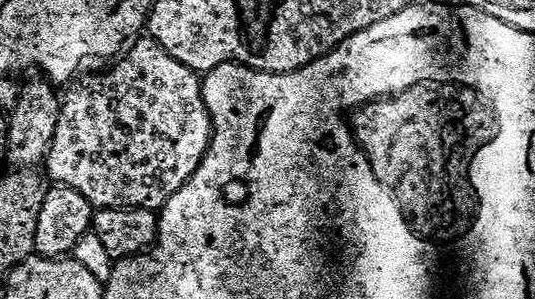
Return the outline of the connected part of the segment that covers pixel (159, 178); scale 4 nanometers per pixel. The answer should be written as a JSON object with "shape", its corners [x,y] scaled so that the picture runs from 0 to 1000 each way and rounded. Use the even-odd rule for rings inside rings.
{"shape":[[[279,117],[262,120],[252,144],[254,151],[245,167],[239,161],[213,207],[217,217],[193,261],[178,258],[172,271],[163,271],[157,284],[148,284],[142,298],[129,301],[125,328],[121,321],[116,328],[110,355],[107,425],[99,438],[99,465],[88,498],[84,528],[86,589],[93,602],[97,592],[97,609],[103,619],[125,619],[127,629],[144,635],[170,689],[187,699],[236,692],[239,699],[295,702],[361,585],[361,572],[372,555],[379,522],[387,515],[387,485],[394,475],[394,391],[389,388],[387,365],[379,355],[374,261],[359,234],[350,231],[336,204],[316,187],[299,151],[292,151]]]}

